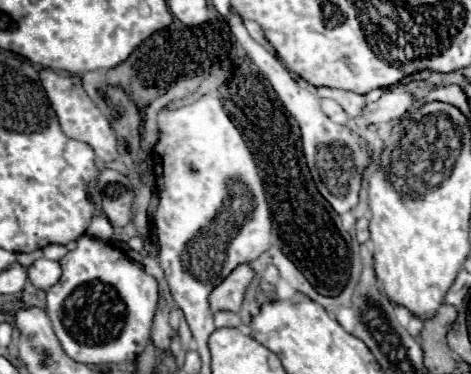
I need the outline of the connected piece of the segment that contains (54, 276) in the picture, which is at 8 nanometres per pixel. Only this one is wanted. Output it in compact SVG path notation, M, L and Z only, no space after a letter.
M38 258L30 268L28 268L28 278L30 282L40 288L40 290L48 290L50 286L54 286L62 276L62 268L58 262L48 260L48 258Z

